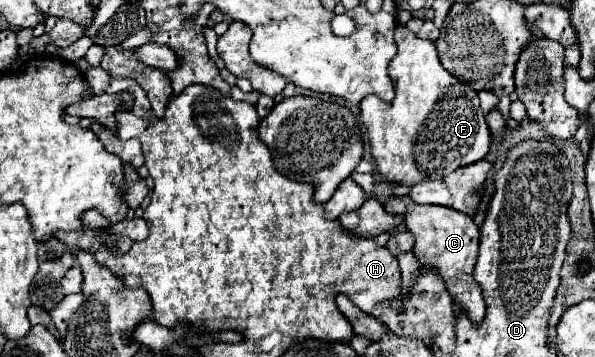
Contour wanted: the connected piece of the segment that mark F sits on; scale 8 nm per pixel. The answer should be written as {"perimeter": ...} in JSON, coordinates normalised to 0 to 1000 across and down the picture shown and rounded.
{"perimeter":[[[671,67],[664,78],[664,123],[667,151],[654,179],[654,213],[664,246],[661,286],[644,286],[632,266],[607,280],[607,336],[617,353],[624,431],[637,487],[650,510],[694,521],[805,454],[822,426],[822,359],[802,258],[741,185],[724,112],[701,106],[684,73]]]}

